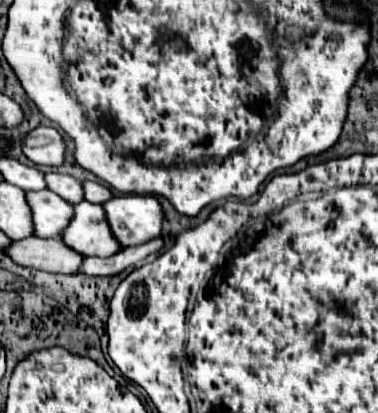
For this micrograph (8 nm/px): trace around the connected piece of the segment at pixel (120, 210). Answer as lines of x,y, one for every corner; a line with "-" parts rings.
114,196
104,202
112,236
128,248
160,236
162,208
154,196

